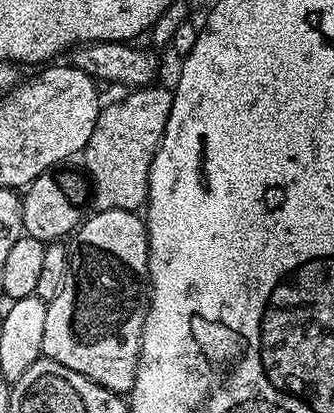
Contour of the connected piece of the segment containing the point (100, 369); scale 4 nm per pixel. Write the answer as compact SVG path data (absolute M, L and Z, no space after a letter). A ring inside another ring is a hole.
M100 210L79 225L69 243L70 271L64 288L47 305L44 316L42 357L51 358L80 376L88 376L113 394L129 395L138 375L138 353L146 309L150 307L150 273L148 272L148 236L146 223L133 210Z

